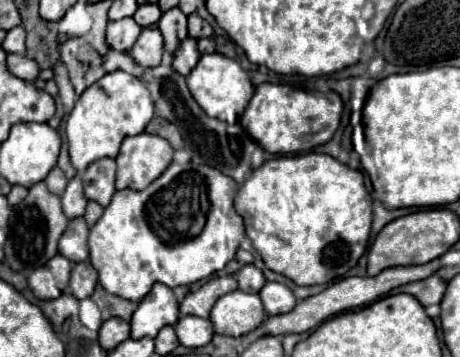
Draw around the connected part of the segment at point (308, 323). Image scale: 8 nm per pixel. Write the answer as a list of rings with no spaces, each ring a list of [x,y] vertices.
[[[434,259],[432,263],[426,265],[416,265],[416,267],[390,267],[388,271],[382,271],[376,277],[346,277],[340,279],[332,285],[328,285],[322,293],[302,299],[296,303],[296,307],[288,313],[288,315],[276,315],[276,317],[268,317],[266,323],[262,325],[264,335],[286,335],[286,333],[306,333],[314,327],[318,327],[322,321],[326,321],[328,317],[346,311],[346,309],[354,309],[354,307],[362,307],[362,305],[370,305],[376,299],[388,295],[392,289],[404,285],[404,283],[412,283],[412,281],[420,281],[430,277],[436,269],[440,267],[440,261]]]

